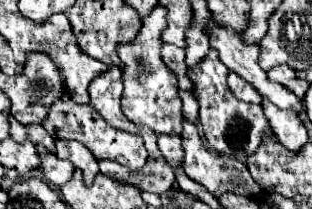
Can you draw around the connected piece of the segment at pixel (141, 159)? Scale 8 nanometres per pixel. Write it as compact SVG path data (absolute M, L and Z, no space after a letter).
M62 97L54 101L50 107L50 113L42 121L42 127L54 137L54 139L76 139L82 145L86 145L96 159L112 159L128 169L140 169L146 163L146 149L142 145L142 139L136 135L130 135L126 131L110 127L98 113L94 113L92 105L78 105L70 97Z

